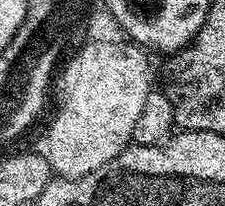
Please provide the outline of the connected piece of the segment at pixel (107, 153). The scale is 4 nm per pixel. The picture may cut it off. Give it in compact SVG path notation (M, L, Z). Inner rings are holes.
M87 40L79 51L79 58L66 59L67 67L59 78L59 87L55 98L59 107L55 110L55 119L43 138L41 153L51 165L52 171L60 178L80 178L113 160L122 152L119 144L132 145L132 138L125 138L137 112L141 112L141 102L145 102L145 88L153 88L157 74L151 71L148 51L136 46L130 40L123 42L93 42Z

